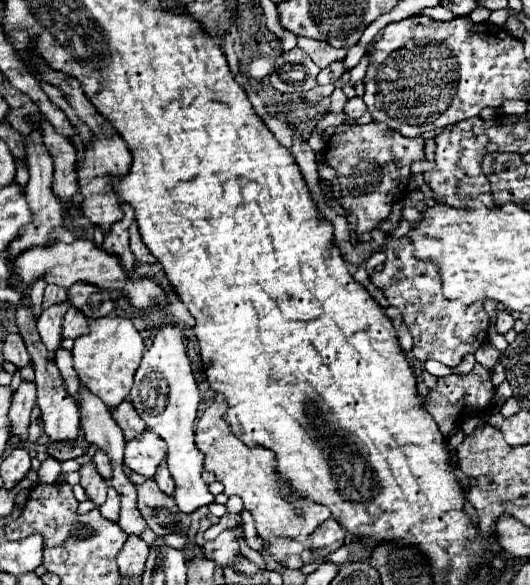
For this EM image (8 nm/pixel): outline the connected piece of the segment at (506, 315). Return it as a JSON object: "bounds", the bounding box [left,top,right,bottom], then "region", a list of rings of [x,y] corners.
{"bounds":[496,308,514,334],"region":[[[506,308],[506,310],[500,310],[498,316],[496,316],[496,330],[500,334],[506,334],[510,328],[514,326],[514,318],[512,318],[512,312]]]}

